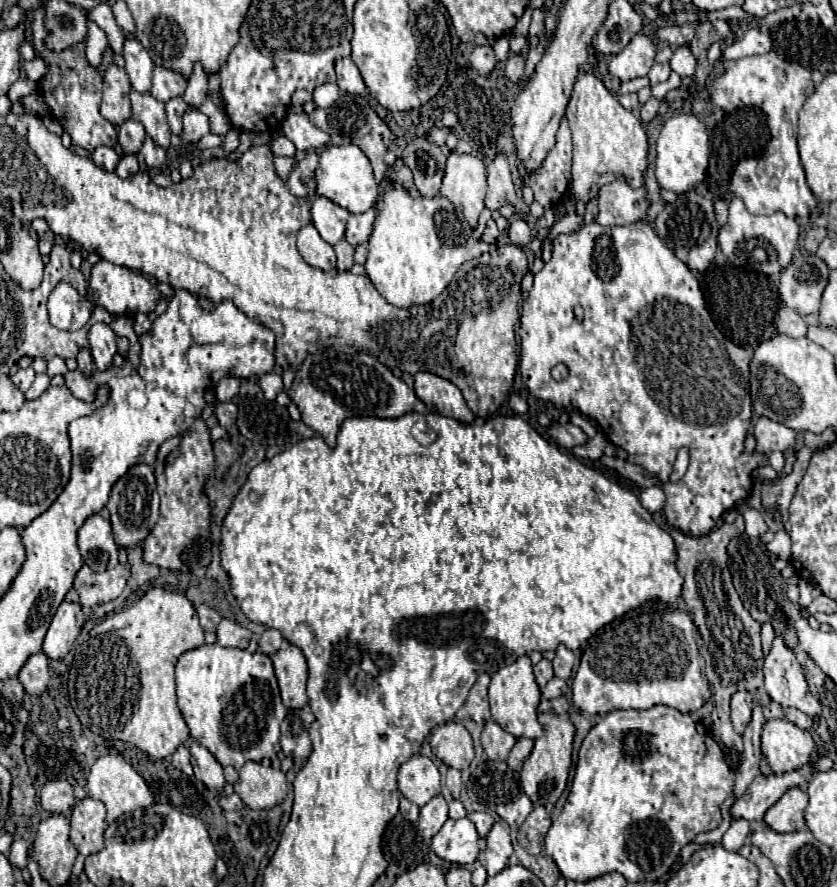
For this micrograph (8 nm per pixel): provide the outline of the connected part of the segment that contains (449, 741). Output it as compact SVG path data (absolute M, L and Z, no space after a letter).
M455 721L437 725L431 731L429 743L437 759L441 759L447 767L453 767L459 771L467 769L475 757L469 731L461 723L455 723Z

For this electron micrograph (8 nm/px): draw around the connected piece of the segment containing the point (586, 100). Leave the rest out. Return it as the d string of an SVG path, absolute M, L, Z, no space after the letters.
M583 73L573 87L569 105L567 105L567 113L565 113L569 125L571 125L573 158L571 169L570 190L573 191L575 199L587 203L589 199L597 199L597 193L603 185L617 181L617 179L625 179L633 189L643 185L643 175L647 171L649 165L649 141L647 141L647 133L643 129L643 123L639 117L635 117L631 111L623 109L617 101L617 97L613 93L609 93L605 89L605 85L601 83L601 79L597 79L591 73Z

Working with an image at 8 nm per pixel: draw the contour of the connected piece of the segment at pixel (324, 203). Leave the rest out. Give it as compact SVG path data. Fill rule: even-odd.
M317 195L313 205L311 205L311 217L313 217L313 225L317 227L319 235L329 243L335 245L337 241L343 239L345 235L345 223L349 219L349 211L339 207L337 203L329 201L327 197Z

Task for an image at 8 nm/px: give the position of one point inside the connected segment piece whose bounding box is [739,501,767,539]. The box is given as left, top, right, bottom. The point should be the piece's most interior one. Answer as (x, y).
(754, 525)

